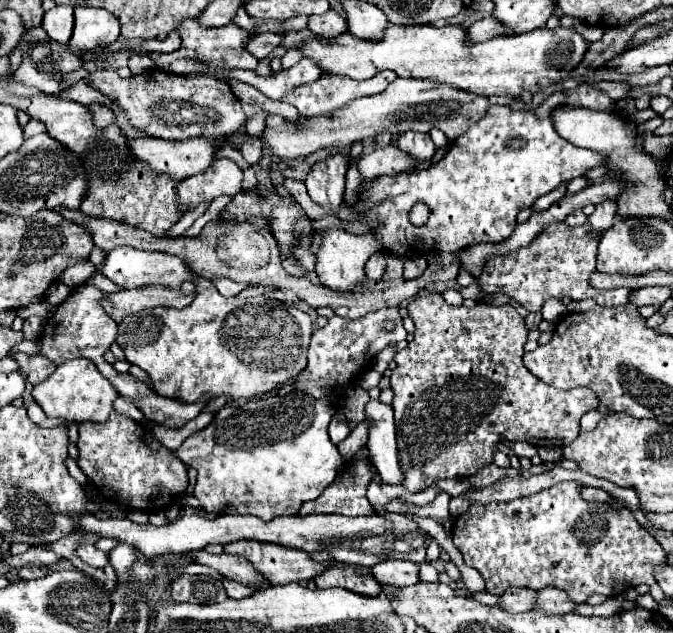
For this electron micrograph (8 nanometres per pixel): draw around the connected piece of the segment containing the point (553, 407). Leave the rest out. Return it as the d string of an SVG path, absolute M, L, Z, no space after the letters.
M430 293L426 297L416 297L408 303L408 313L410 319L416 325L414 331L414 341L408 343L406 349L400 349L394 355L396 361L396 369L392 371L390 379L392 379L392 391L394 391L394 401L392 401L392 409L394 409L394 417L396 417L396 433L398 433L398 451L402 457L402 469L406 469L406 489L410 493L422 491L426 487L430 487L434 481L438 479L448 479L448 477L456 477L456 479L466 479L470 475L474 475L482 465L492 463L492 455L496 451L496 443L498 437L504 437L508 441L524 441L530 443L534 447L566 447L570 445L570 441L574 441L578 437L578 423L580 417L584 413L588 413L590 409L598 407L598 397L594 395L592 389L588 387L574 387L574 389L556 389L548 383L544 383L542 379L538 379L536 375L532 375L524 363L522 363L522 355L524 355L524 345L528 341L529 330L526 327L523 317L516 313L516 309L512 305L488 305L488 303L476 303L474 307L454 307L448 305L440 293Z

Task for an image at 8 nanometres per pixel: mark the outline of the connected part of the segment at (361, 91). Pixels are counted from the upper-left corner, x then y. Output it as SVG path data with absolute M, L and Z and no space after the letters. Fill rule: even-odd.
M380 71L378 75L374 75L374 77L370 77L370 79L364 79L364 81L356 81L356 79L350 79L350 77L344 77L344 75L322 75L318 81L304 83L304 85L298 85L298 87L294 87L292 91L288 91L288 93L282 97L282 103L288 103L288 105L298 107L298 111L300 111L302 117L332 115L334 111L346 107L346 105L352 103L354 99L360 99L360 97L366 97L366 95L382 93L396 77L398 77L398 75L396 75L394 71Z

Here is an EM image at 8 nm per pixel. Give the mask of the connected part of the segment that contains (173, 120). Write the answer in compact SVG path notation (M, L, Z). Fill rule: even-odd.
M150 69L140 75L132 75L122 79L116 71L96 71L88 77L90 87L108 95L114 103L128 111L130 123L148 133L150 137L170 139L170 141L186 141L194 137L206 139L228 139L238 133L246 123L244 109L240 101L234 97L228 83L218 81L208 75L182 77L182 75L166 75L164 71Z

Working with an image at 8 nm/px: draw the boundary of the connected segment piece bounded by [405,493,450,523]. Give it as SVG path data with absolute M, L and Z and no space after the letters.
M438 493L436 499L434 499L432 503L428 503L426 507L422 507L422 509L419 509L419 507L414 506L413 504L405 503L408 505L408 509L410 509L412 513L432 517L432 519L436 519L438 523L448 523L448 519L450 519L448 501L450 501L450 495L448 495L448 493Z

